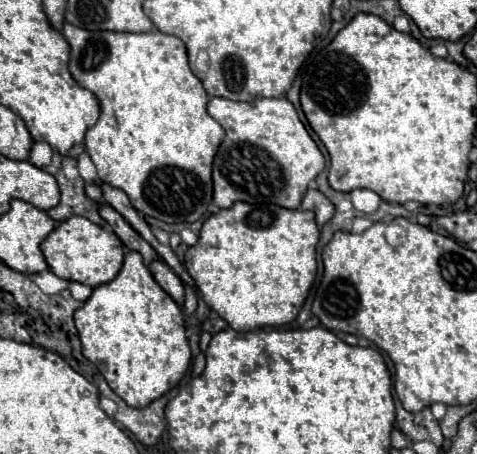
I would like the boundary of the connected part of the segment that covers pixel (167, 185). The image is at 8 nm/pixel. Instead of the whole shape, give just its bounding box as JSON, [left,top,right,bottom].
[62,24,224,224]

